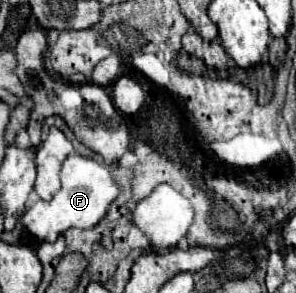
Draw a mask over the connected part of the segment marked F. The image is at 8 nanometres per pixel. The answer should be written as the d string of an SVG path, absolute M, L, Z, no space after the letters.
M70 154L60 170L62 188L50 200L36 200L22 216L22 226L36 238L54 242L68 228L94 228L106 214L110 202L118 196L120 188L112 180L108 168L99 160L84 158L80 154Z

